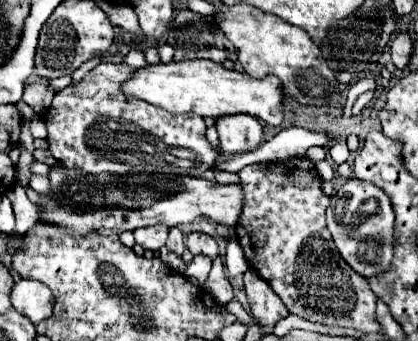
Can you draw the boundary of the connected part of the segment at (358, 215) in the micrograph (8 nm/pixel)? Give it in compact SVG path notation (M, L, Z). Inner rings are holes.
M356 177L348 179L334 195L332 203L326 211L328 217L328 231L332 233L332 239L344 257L344 261L362 277L376 277L376 273L386 273L394 259L394 209L390 205L388 195L368 183L360 181Z

